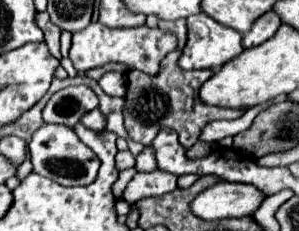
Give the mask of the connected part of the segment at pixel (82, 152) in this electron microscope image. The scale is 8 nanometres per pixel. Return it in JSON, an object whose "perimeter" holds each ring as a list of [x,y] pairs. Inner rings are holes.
{"perimeter":[[[42,124],[38,132],[34,132],[30,140],[30,154],[32,154],[32,164],[34,172],[40,176],[46,176],[62,186],[86,186],[94,182],[100,160],[96,154],[86,148],[80,138],[76,136],[74,128],[66,128],[64,124]]]}

